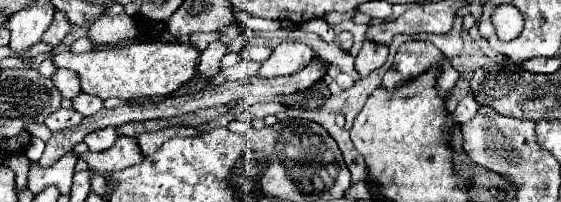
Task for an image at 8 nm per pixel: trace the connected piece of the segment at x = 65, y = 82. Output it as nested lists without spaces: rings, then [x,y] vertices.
[[[56,69],[56,73],[50,79],[56,85],[56,89],[60,91],[60,95],[66,97],[66,99],[72,99],[82,91],[78,75],[70,69]]]

